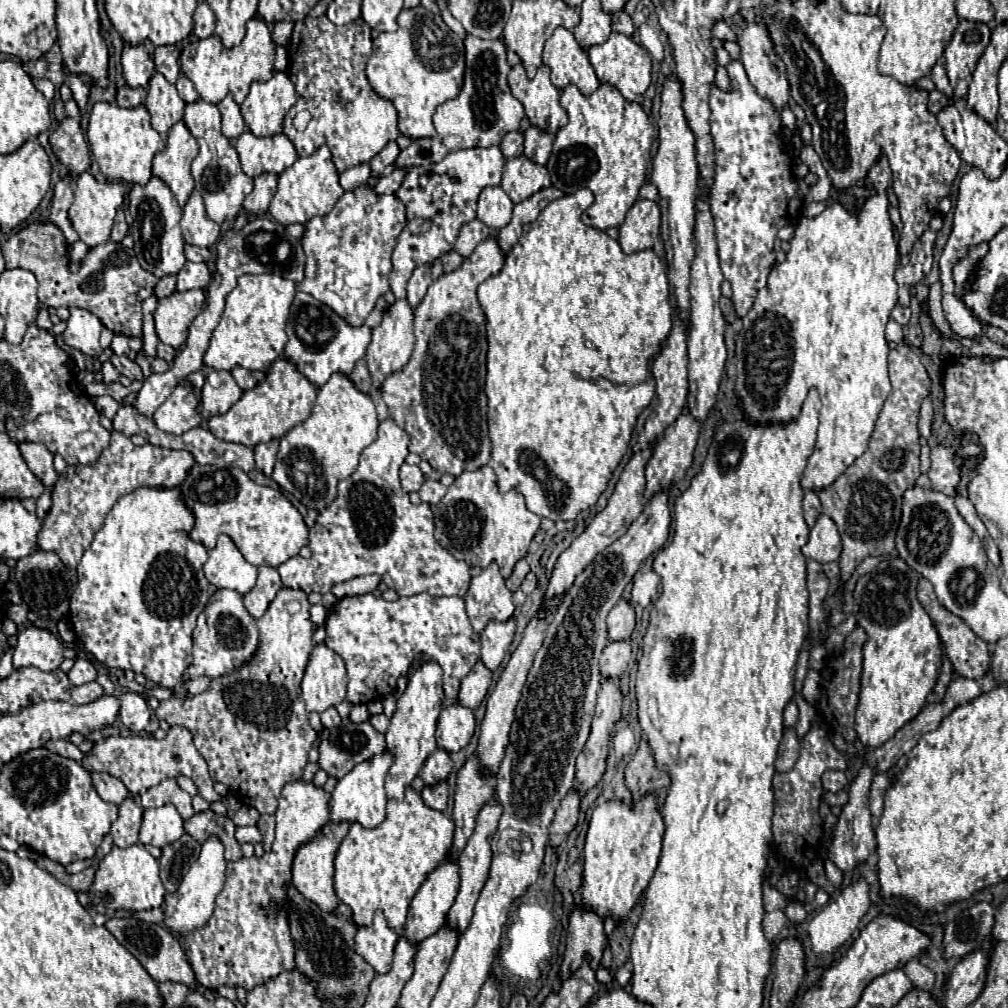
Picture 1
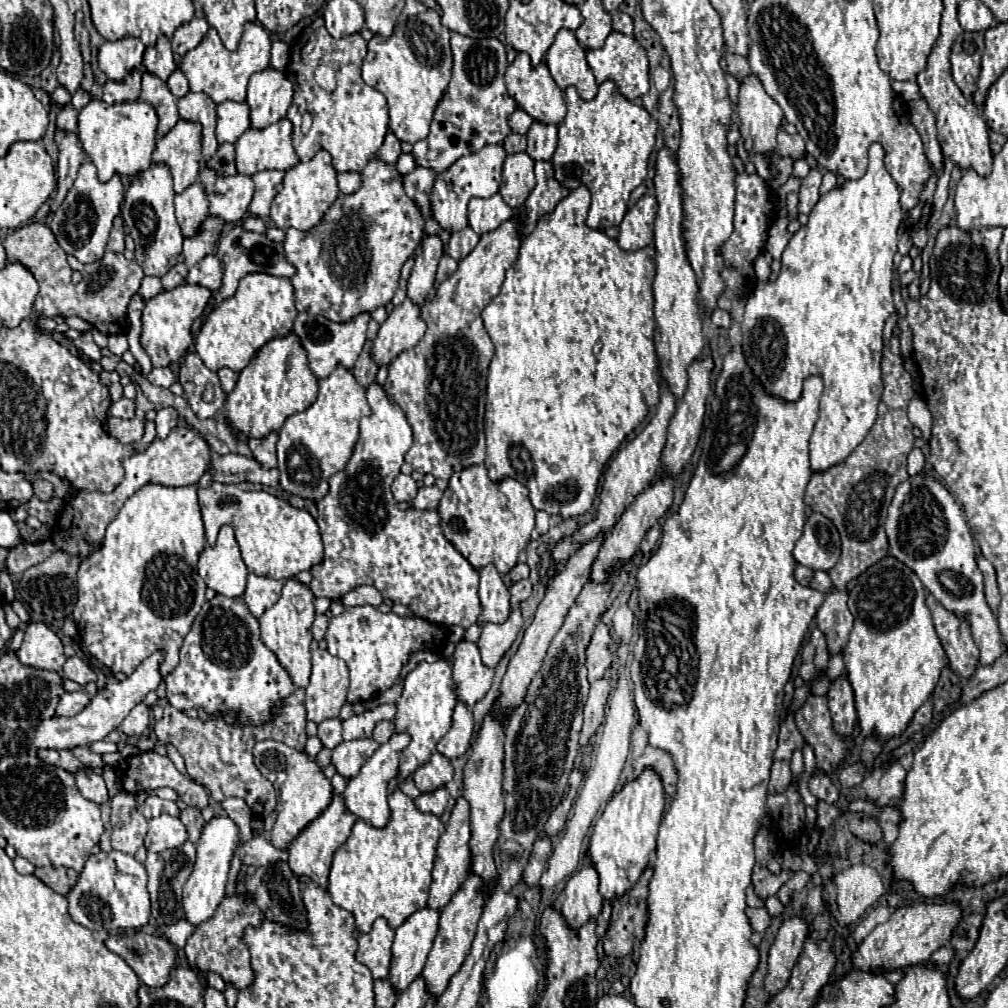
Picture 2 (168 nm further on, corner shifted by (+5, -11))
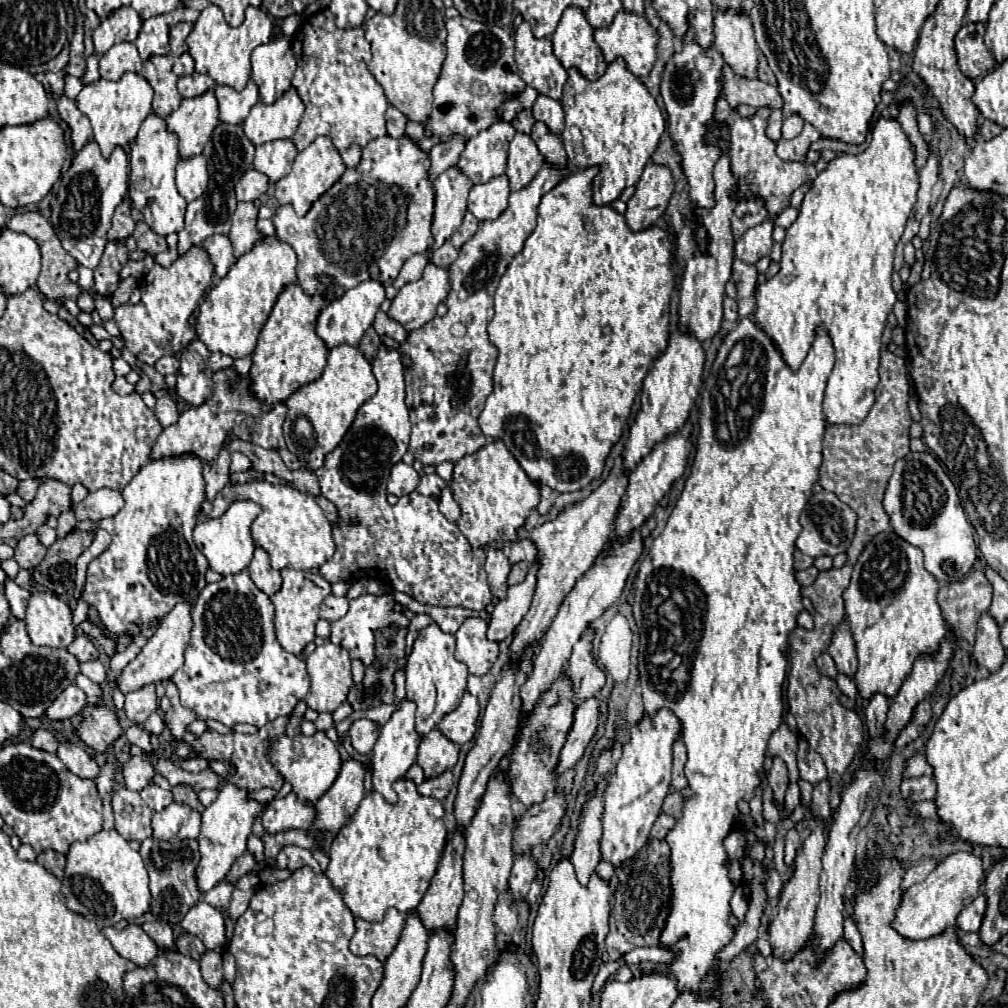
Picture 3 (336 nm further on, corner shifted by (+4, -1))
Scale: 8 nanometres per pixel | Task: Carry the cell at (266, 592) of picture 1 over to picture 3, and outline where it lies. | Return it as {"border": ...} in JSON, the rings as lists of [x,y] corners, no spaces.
{"border":[[[261,546],[255,548],[255,556],[253,556],[251,564],[247,566],[247,570],[249,570],[249,576],[255,582],[255,586],[259,586],[259,590],[263,590],[267,596],[273,596],[279,590],[281,574],[271,568],[269,556]]]}

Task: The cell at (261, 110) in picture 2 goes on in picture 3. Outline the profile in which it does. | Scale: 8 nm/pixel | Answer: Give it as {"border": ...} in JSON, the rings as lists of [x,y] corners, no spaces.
{"border":[[[277,32],[271,42],[257,46],[251,54],[251,64],[251,78],[259,86],[261,102],[275,102],[289,90],[297,68],[289,36]]]}

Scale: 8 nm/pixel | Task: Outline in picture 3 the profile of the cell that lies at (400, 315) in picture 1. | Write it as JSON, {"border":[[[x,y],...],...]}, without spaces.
{"border":[[[429,262],[417,282],[409,282],[399,290],[387,314],[401,322],[409,332],[417,330],[435,318],[435,310],[445,302],[449,290],[449,270]]]}

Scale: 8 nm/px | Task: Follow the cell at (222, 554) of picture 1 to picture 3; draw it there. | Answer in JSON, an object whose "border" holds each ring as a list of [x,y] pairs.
{"border":[[[235,500],[229,504],[229,508],[225,510],[223,516],[207,518],[195,526],[193,540],[195,540],[197,548],[205,554],[205,558],[209,560],[209,566],[215,572],[219,572],[221,576],[239,574],[241,570],[245,570],[249,566],[249,562],[253,558],[253,550],[255,550],[255,542],[251,536],[251,524],[259,516],[259,512],[261,512],[261,508],[255,502]]]}

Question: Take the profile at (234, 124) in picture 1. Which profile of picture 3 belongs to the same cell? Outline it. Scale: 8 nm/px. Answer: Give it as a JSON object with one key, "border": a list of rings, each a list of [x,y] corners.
{"border":[[[249,80],[241,92],[233,90],[231,86],[215,86],[215,96],[219,100],[219,120],[241,124],[251,106],[259,100],[259,90],[257,84]]]}

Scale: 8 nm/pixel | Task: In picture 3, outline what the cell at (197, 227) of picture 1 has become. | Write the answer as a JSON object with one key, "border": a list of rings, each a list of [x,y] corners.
{"border":[[[203,154],[179,160],[179,164],[177,164],[177,188],[179,188],[179,194],[187,202],[193,202],[195,198],[199,198],[199,194],[203,194],[203,190],[207,188],[207,180],[209,180],[207,160]]]}

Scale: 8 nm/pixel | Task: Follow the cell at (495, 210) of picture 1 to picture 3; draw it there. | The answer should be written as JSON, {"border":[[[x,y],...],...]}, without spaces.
{"border":[[[497,176],[471,188],[467,208],[477,220],[495,220],[507,208],[509,194],[511,190],[507,176]]]}

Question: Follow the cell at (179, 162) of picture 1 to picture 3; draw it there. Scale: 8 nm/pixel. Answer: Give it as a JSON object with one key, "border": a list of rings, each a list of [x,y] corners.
{"border":[[[207,90],[195,98],[183,98],[179,108],[167,118],[167,128],[179,136],[181,158],[191,158],[203,152],[203,146],[211,138],[211,132],[219,124],[215,90]]]}

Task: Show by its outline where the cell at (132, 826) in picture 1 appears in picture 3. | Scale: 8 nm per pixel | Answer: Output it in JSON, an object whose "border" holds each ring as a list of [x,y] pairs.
{"border":[[[125,786],[113,792],[113,812],[115,812],[115,830],[125,840],[145,840],[151,838],[151,808],[141,800],[139,792],[131,792]]]}

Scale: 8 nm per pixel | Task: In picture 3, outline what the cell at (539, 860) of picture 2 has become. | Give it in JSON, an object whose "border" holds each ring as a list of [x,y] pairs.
{"border":[[[515,856],[515,864],[509,876],[509,892],[513,900],[523,900],[529,892],[529,886],[535,878],[537,864],[531,862],[531,856]]]}

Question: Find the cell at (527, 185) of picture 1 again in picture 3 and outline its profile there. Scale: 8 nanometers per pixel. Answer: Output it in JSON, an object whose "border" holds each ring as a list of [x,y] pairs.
{"border":[[[517,132],[509,144],[509,162],[507,162],[507,178],[511,182],[511,190],[521,190],[531,182],[531,178],[541,170],[545,158],[537,150],[535,142],[529,134]]]}

